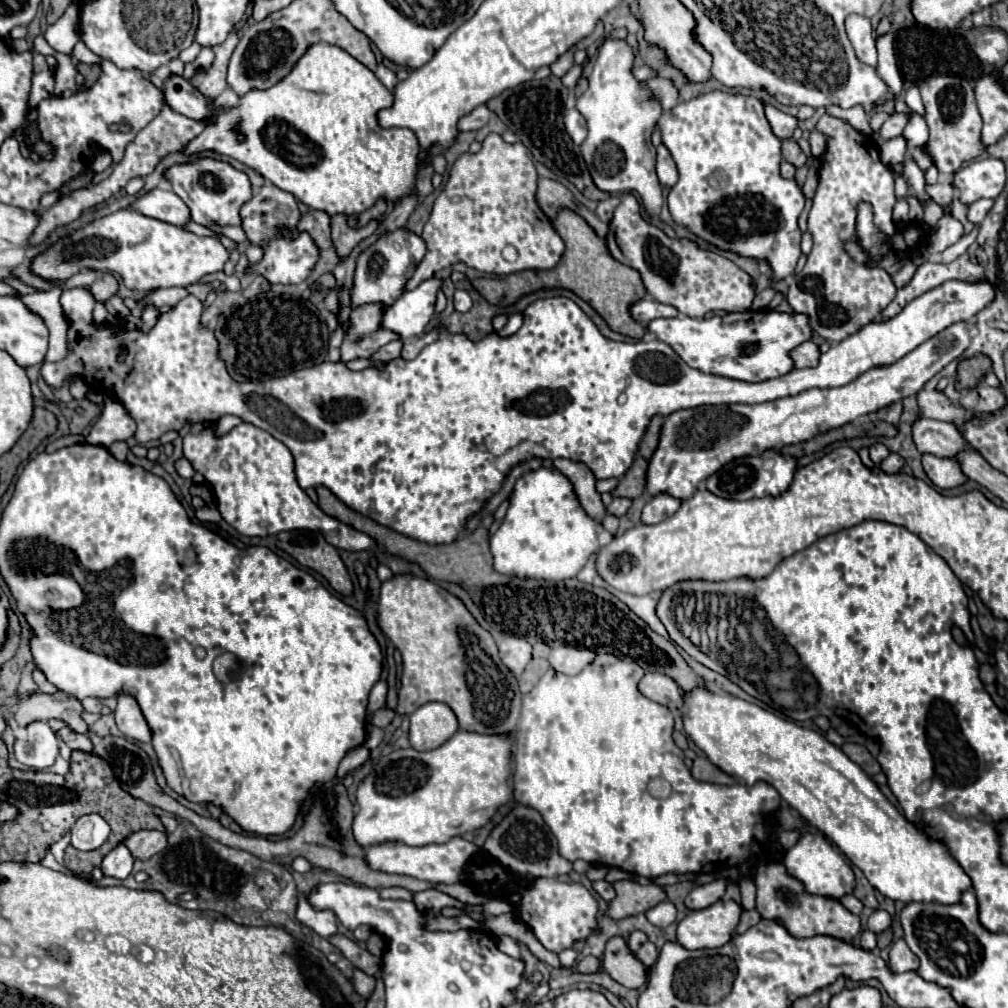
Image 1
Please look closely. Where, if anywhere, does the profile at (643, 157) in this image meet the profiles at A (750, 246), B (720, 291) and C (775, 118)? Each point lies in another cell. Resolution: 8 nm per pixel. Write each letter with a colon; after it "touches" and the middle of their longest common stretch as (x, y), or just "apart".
A: touches (658, 119)
B: touches (631, 193)
C: apart

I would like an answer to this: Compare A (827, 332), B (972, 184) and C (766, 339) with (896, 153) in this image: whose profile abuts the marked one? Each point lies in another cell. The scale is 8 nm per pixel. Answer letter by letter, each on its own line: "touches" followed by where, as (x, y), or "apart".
A: touches (880, 157)
B: apart
C: apart

